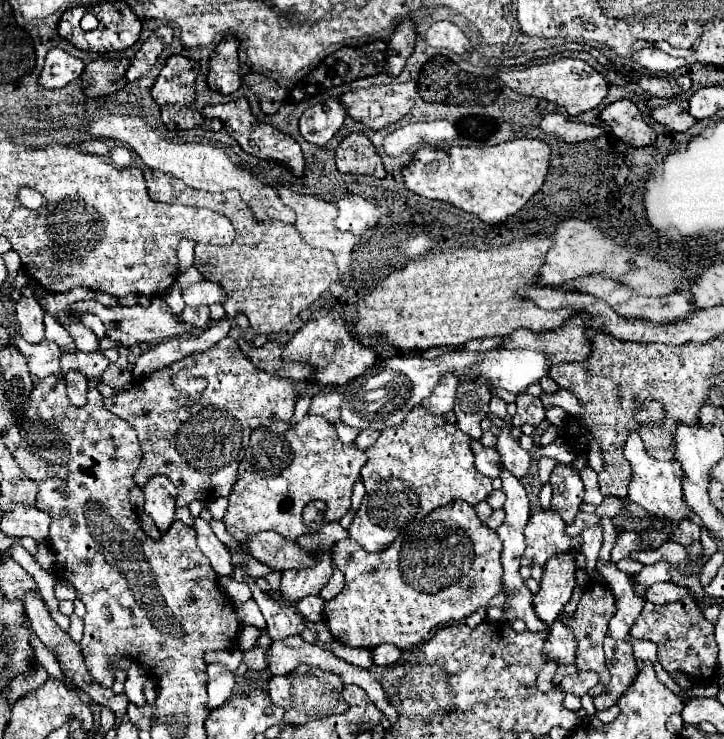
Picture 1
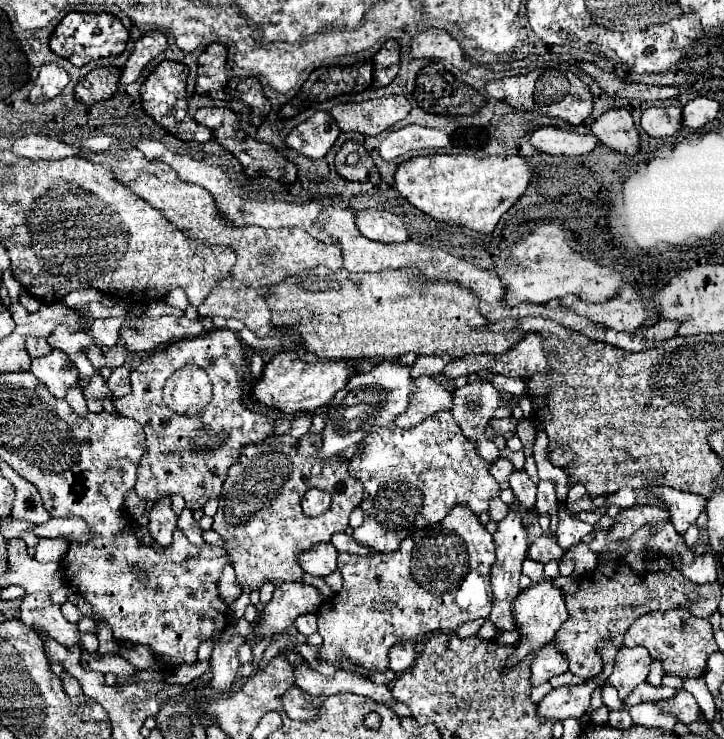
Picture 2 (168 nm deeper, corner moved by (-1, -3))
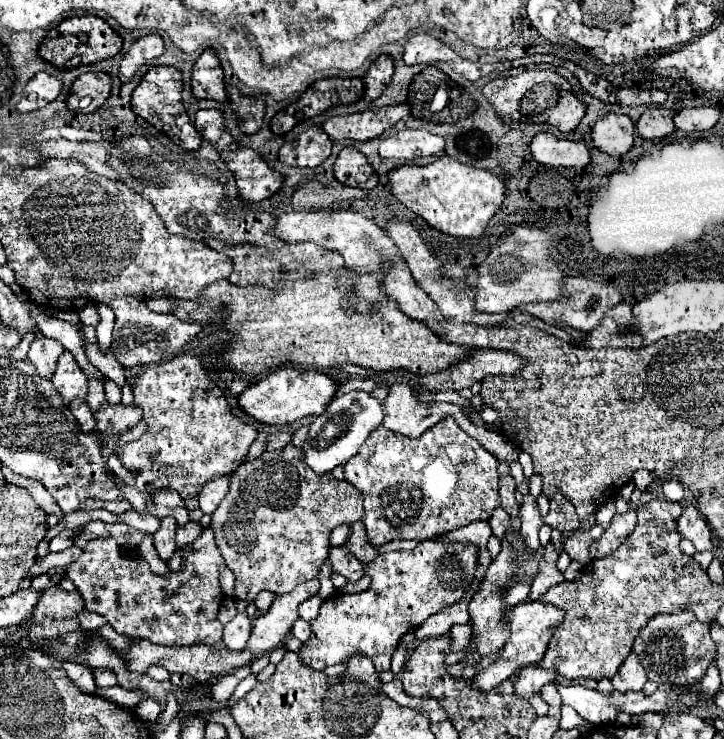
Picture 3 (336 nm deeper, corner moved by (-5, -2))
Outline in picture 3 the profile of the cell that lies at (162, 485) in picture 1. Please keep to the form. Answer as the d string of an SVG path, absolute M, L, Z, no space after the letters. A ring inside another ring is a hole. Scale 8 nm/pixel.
M166 516L164 520L160 520L160 528L156 530L154 534L154 546L158 550L158 556L166 562L174 550L176 550L176 540L174 540L174 534L176 534L176 520L172 516Z

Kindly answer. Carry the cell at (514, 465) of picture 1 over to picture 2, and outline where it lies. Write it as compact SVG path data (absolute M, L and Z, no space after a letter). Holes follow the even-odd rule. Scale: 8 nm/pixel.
M514 471L510 475L510 487L514 491L514 497L516 497L518 505L524 511L534 511L536 509L536 485L526 475L526 471Z

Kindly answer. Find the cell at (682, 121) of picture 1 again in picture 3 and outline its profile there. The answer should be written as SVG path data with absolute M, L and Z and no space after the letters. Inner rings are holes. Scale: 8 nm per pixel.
M648 108L638 118L636 130L646 140L656 140L656 138L670 136L676 130L674 114L676 114L676 110L668 110L668 108Z

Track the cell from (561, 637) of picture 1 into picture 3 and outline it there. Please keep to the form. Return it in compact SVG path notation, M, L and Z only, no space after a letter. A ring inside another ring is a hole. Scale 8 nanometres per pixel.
M538 664L524 666L518 674L518 680L516 680L516 694L524 696L524 698L530 698L534 692L538 692L544 684L552 682L554 678L556 678L554 670L540 668Z

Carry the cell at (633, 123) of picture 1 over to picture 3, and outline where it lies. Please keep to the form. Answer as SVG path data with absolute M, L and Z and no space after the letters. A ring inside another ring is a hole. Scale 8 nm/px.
M608 114L592 126L592 142L610 156L622 156L632 148L634 122L624 114Z

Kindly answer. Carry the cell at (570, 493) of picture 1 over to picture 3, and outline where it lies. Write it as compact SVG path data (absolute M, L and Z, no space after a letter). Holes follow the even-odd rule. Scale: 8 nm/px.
M594 524L590 530L576 530L572 532L566 542L564 542L564 552L572 558L578 560L580 564L588 564L590 556L588 556L588 548L594 540L598 540L602 536L604 528L600 524Z

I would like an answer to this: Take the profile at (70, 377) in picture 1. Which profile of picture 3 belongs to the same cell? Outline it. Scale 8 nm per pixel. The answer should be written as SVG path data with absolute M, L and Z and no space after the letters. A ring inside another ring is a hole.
M82 398L72 400L72 402L70 402L70 410L72 410L72 414L76 416L76 420L80 422L80 428L82 428L82 430L86 430L86 432L92 432L92 430L94 430L96 418L94 418L92 410L88 408L86 400L82 400Z

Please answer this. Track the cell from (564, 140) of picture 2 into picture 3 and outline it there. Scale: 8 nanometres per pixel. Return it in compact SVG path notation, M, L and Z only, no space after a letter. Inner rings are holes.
M540 132L530 142L532 156L540 164L548 166L586 166L590 162L590 152L584 142L572 142L564 138L556 138L550 132Z

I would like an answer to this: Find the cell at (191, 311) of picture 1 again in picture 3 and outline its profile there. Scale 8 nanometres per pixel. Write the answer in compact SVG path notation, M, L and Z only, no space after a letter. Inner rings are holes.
M116 296L110 300L110 308L114 308L116 314L112 332L112 350L124 368L140 364L160 364L168 358L174 358L186 342L190 342L192 338L196 338L198 332L202 332L200 324L184 322L176 318L172 312L168 314L152 312L144 300L138 300L134 296Z

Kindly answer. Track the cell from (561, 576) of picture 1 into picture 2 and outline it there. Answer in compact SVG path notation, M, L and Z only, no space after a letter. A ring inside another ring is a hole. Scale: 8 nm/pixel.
M542 581L542 583L536 583L532 587L528 587L526 591L522 591L516 599L514 599L514 607L512 607L512 615L514 615L514 623L516 623L516 629L520 633L520 641L514 649L514 653L508 657L506 665L504 665L504 671L512 665L516 665L518 661L522 661L526 655L530 653L536 653L538 649L542 649L544 645L548 645L556 631L562 627L562 623L568 619L568 611L566 611L566 605L564 605L564 593L554 587L550 581Z

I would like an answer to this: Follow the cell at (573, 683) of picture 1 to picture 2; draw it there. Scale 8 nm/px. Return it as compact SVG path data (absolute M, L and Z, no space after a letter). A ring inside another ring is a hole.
M614 663L604 665L598 676L590 679L590 681L584 681L582 685L564 685L564 687L552 689L538 705L540 719L564 721L568 717L572 717L572 719L582 717L590 707L592 691L606 682L613 669ZM606 667L608 667L608 671L606 671Z

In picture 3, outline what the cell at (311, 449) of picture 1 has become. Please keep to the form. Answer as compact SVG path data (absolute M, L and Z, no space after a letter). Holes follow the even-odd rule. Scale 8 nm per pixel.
M288 444L280 450L272 450L272 452L264 452L260 458L256 460L246 460L238 466L238 470L232 474L230 478L230 490L228 494L224 496L224 500L220 502L220 506L216 508L216 512L212 514L212 522L210 522L210 528L214 530L214 536L216 536L216 544L220 548L220 554L226 562L226 566L234 572L236 576L236 586L234 586L234 598L236 600L244 600L244 602L254 602L256 594L262 592L262 590L270 590L274 594L288 594L292 592L298 584L302 582L308 582L312 578L318 578L318 572L324 564L324 560L328 558L328 550L330 550L330 532L340 526L340 524L352 524L356 520L362 518L362 494L360 490L356 490L352 484L348 484L346 480L336 480L330 472L328 474L316 474L304 460L304 448L302 446L294 446L294 444Z

